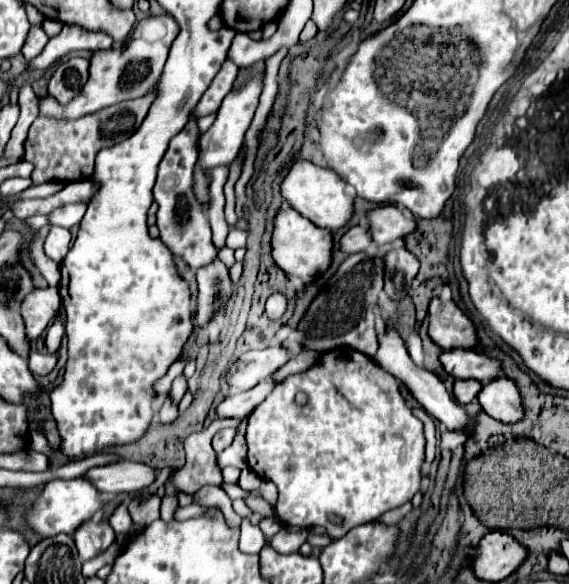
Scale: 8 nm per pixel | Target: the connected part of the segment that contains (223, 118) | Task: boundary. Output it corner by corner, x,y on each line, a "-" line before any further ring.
259,73
259,75
251,77
251,81
241,91
231,91
223,99
223,105
217,111
215,123
199,139
199,161
195,165
195,197
199,197
199,203
203,207
207,207
209,201
211,201
209,199
207,171
213,169
213,167
219,167
219,165
231,165
233,159
237,157
237,153
239,153
239,149
243,145
243,139
245,139
245,131
249,129
253,113
255,113
257,103
259,103
259,95
261,95
261,89
263,89
263,75
265,73

